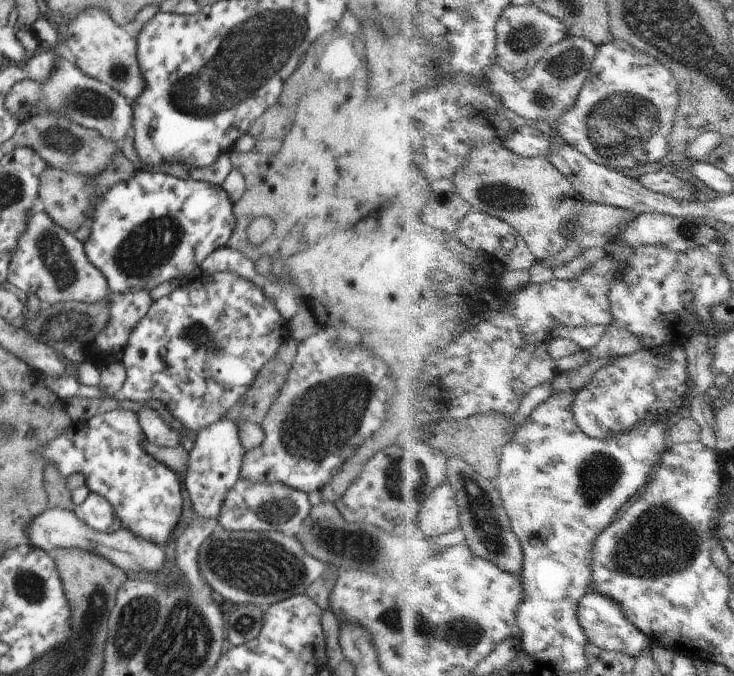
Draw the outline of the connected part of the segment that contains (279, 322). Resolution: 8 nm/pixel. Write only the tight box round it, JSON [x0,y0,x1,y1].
[43,271,289,432]

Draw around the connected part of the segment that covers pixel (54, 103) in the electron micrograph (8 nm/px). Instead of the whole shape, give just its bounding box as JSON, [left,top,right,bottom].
[3,55,134,145]

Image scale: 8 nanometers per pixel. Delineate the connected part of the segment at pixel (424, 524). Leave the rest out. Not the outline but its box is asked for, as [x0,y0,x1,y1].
[418,483,462,539]

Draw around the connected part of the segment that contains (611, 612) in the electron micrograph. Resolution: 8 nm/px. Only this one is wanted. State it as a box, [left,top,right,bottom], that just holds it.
[579,592,651,656]

